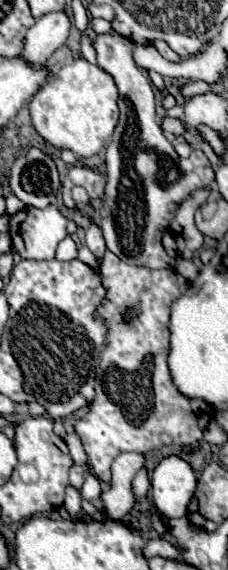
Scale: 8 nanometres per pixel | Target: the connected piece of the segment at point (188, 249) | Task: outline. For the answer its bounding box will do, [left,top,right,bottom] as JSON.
[170,186,210,260]

